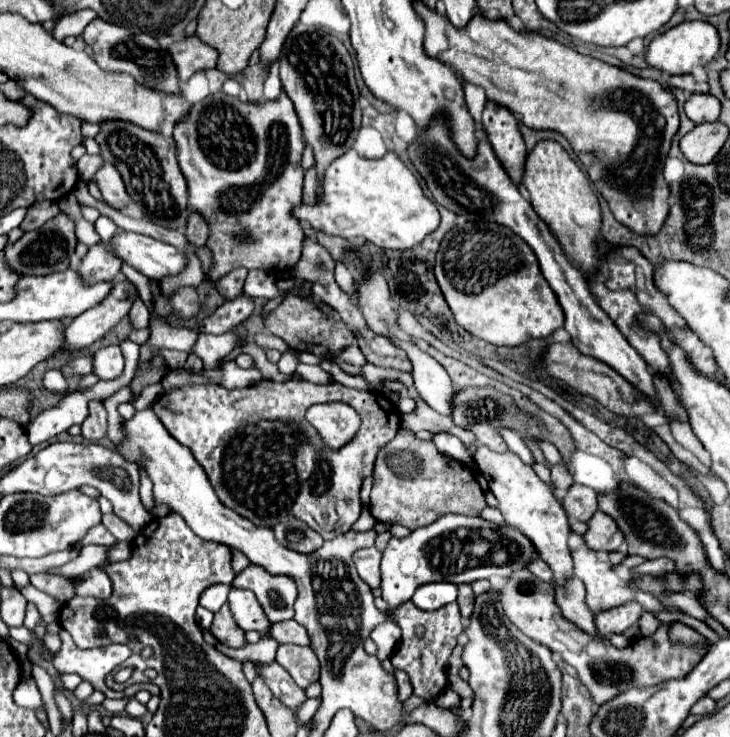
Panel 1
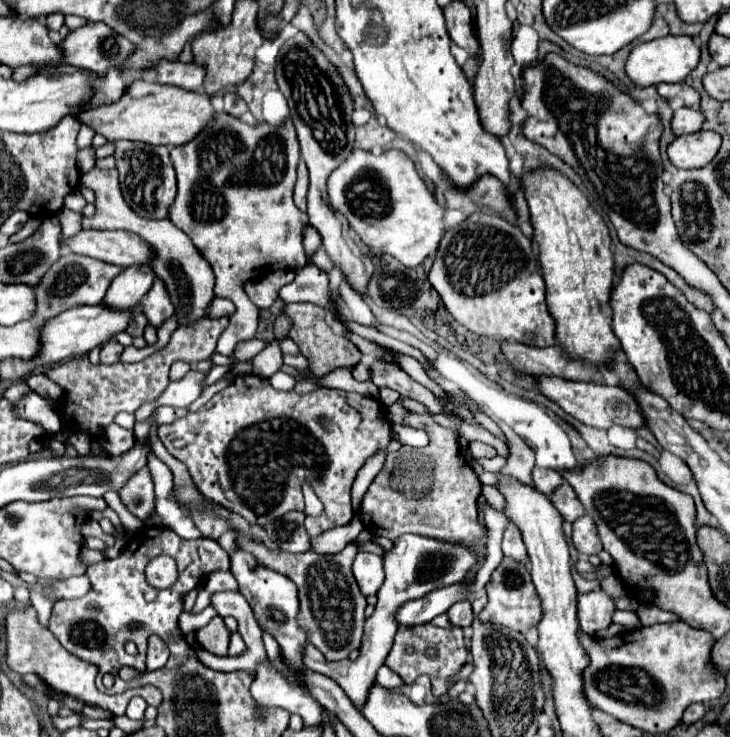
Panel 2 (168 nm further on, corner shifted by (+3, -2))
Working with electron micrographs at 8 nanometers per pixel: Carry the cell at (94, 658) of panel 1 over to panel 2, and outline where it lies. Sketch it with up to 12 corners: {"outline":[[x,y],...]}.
{"outline":[[34,606],[6,610],[6,662],[88,706],[124,714],[156,686],[104,694],[98,668],[60,646]]}

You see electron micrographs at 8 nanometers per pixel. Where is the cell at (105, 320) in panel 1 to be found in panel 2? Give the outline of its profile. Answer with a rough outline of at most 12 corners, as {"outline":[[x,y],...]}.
{"outline":[[150,266],[124,268],[104,304],[136,308],[152,288]]}

